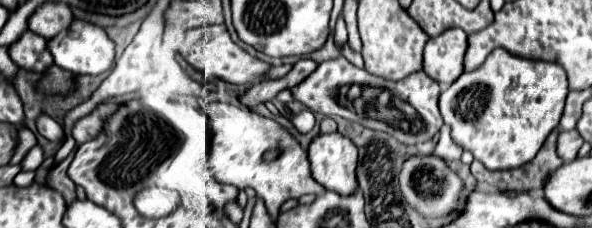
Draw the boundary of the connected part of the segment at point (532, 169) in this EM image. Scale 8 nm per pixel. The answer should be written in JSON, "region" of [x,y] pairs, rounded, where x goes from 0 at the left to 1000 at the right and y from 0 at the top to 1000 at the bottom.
{"region":[[[944,561],[934,570],[934,588],[924,605],[910,675],[897,702],[897,719],[870,737],[870,746],[846,746],[846,754],[826,754],[809,702],[796,719],[799,772],[850,842],[890,842],[900,825],[921,825],[921,798],[927,768],[951,719],[951,702],[941,684],[941,605]]]}

